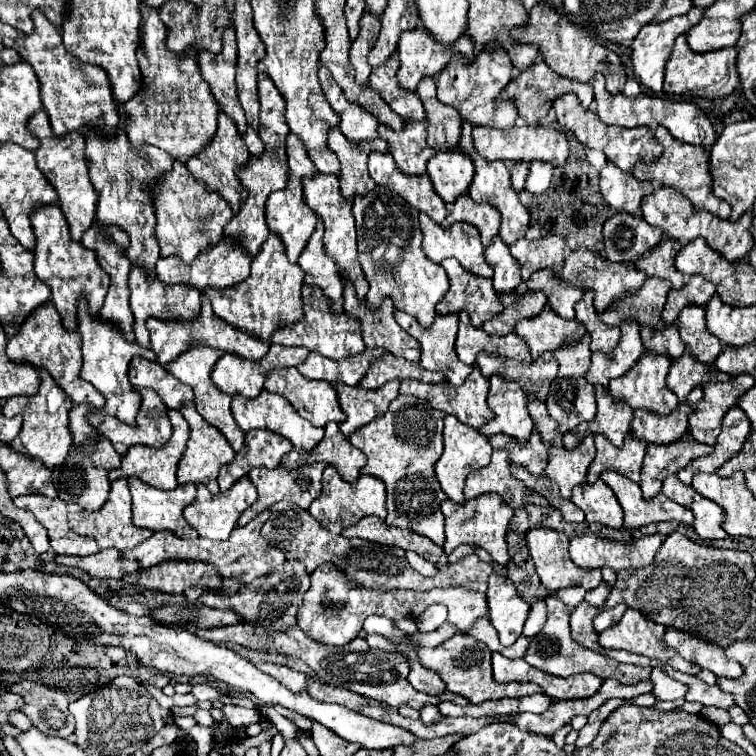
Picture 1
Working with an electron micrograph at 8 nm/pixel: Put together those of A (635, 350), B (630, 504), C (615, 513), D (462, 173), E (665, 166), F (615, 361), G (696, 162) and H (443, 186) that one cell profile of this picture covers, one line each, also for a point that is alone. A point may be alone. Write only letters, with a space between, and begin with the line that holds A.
A F
B
C
D H
E G

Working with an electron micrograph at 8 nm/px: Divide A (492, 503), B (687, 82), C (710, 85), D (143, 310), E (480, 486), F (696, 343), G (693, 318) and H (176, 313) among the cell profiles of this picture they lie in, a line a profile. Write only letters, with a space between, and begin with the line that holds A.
A
B C
D H
E
F G

